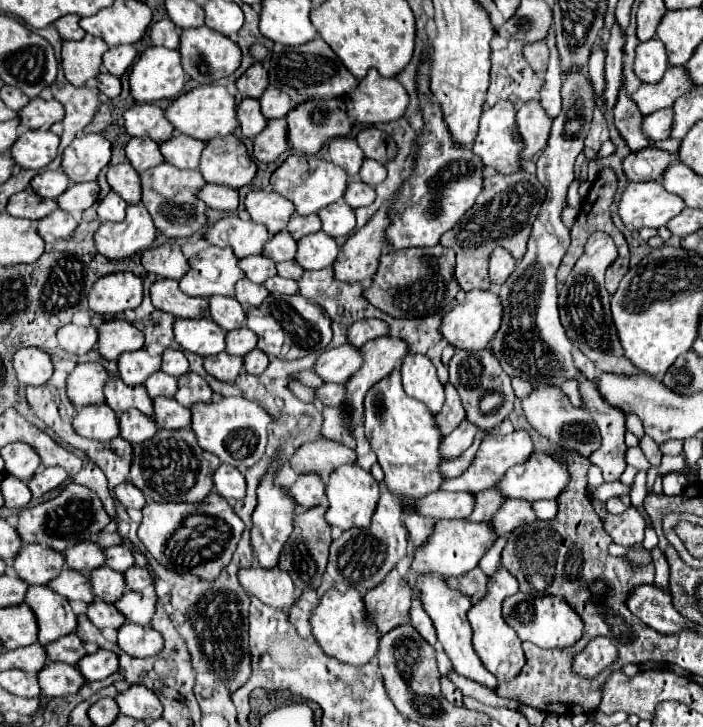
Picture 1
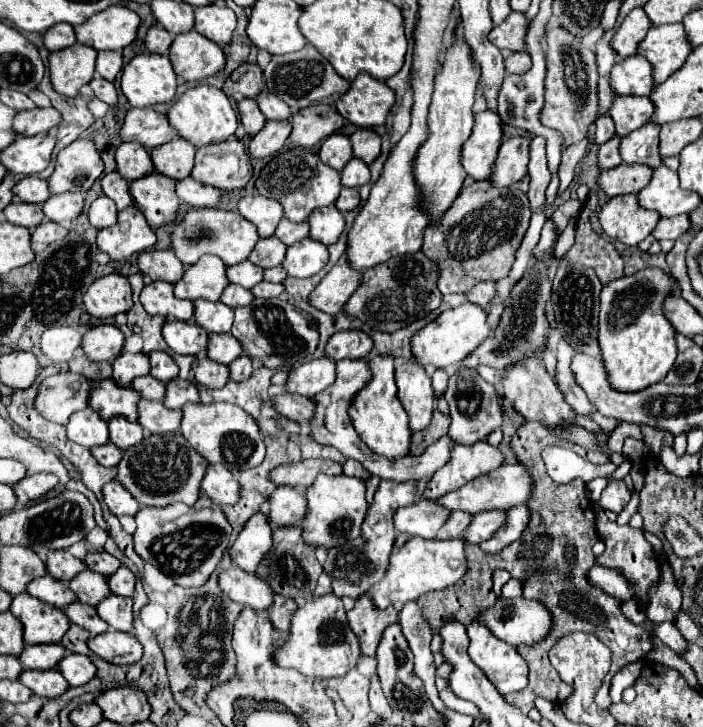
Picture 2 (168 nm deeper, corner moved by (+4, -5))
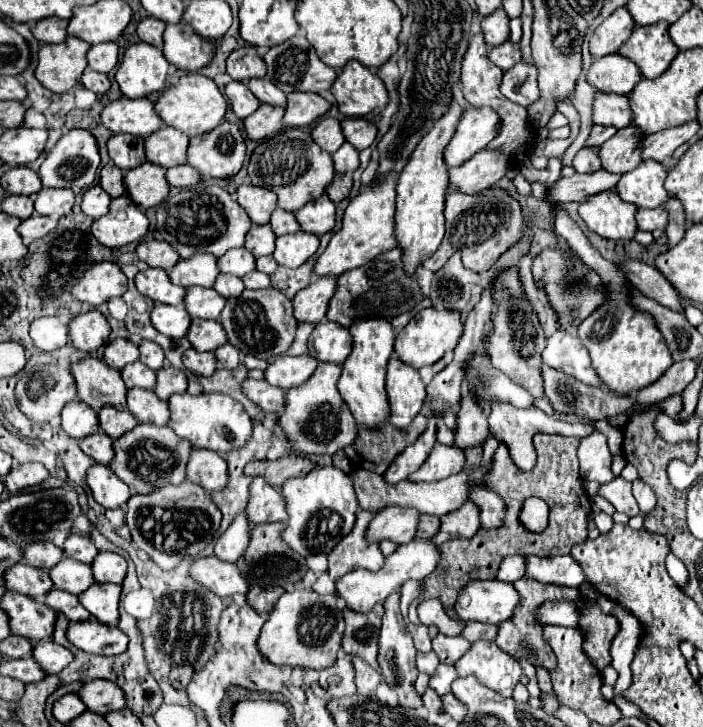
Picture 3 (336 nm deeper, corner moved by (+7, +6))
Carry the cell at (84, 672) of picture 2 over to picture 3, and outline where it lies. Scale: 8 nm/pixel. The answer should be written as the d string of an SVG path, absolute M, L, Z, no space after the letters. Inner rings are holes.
M40 640L32 648L32 658L38 662L44 674L58 674L64 666L70 664L72 654L68 652L68 648L58 646L52 640Z

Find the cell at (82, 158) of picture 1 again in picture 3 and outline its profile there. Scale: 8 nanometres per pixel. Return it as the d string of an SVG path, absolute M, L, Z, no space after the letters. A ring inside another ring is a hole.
M70 130L68 134L64 134L56 146L48 152L46 160L42 162L38 174L42 180L42 186L50 186L50 188L72 188L72 190L82 190L88 188L94 178L96 178L96 170L100 164L100 154L98 154L98 146L94 136L88 130Z

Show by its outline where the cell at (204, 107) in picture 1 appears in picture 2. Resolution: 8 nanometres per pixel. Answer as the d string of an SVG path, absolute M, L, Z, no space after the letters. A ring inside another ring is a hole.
M197 85L187 89L177 103L167 111L169 125L177 129L177 135L193 143L195 147L205 147L211 143L221 143L227 137L231 137L237 129L237 115L227 99L227 95L215 87L209 85Z

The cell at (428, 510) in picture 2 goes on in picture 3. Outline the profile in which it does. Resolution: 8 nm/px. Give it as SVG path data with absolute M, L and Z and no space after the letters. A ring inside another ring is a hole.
M384 508L368 524L366 540L370 544L380 544L382 540L392 540L396 544L406 544L416 534L420 514L412 508Z

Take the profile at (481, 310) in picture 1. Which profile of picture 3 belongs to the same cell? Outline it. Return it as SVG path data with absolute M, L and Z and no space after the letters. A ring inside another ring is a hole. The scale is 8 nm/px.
M426 308L426 310L420 310L420 312L406 324L406 328L396 336L394 352L396 352L396 356L398 356L404 364L420 370L422 366L430 366L430 364L438 362L438 360L444 356L444 352L454 350L454 346L458 344L458 338L462 336L462 330L464 330L464 324L462 324L458 312Z

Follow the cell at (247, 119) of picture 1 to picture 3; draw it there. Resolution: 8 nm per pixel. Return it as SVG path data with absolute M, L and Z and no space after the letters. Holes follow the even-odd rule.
M230 82L224 90L224 96L232 108L232 112L242 120L246 116L250 116L260 102L256 100L256 96L252 96L252 92L248 92L248 86L244 82Z

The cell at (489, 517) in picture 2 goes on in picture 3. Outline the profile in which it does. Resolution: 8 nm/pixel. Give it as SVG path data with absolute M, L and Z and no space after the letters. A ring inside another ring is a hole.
M466 500L456 512L448 512L440 516L440 528L432 538L434 544L442 544L450 538L470 538L480 528L480 520L476 516L476 504Z

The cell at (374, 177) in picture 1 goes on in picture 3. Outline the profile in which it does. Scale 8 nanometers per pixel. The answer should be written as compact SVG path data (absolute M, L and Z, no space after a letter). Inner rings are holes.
M344 142L344 146L332 154L332 160L334 160L334 170L340 174L348 174L348 176L352 176L360 164L358 150L352 148L352 144L348 144L348 142Z

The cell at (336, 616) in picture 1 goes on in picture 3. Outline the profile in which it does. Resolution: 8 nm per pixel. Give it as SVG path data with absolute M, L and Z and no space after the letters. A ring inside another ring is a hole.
M294 590L292 594L282 594L280 600L274 604L266 624L262 626L260 638L256 640L256 646L258 652L276 666L322 670L334 664L342 644L342 634L344 620L336 594L320 596L312 590Z

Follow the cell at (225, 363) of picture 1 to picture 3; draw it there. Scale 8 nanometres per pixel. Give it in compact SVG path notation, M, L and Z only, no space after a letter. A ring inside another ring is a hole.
M188 348L182 356L182 362L196 376L212 376L212 372L216 370L214 352L196 352L194 348Z

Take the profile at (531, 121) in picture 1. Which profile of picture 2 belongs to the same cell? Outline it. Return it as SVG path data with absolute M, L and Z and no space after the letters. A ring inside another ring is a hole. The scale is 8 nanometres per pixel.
M511 135L501 143L495 173L491 175L491 183L495 183L495 187L509 187L527 175L529 145L531 139L519 135Z

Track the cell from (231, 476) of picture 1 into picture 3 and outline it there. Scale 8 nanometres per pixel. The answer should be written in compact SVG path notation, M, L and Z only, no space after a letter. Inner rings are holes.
M192 448L188 466L186 466L186 478L198 486L202 486L208 492L224 490L228 482L228 468L226 460L218 452L208 452L200 448Z

